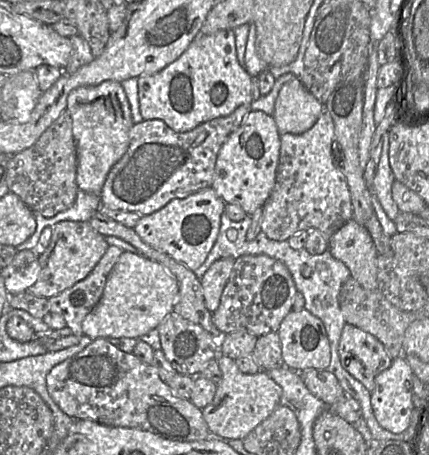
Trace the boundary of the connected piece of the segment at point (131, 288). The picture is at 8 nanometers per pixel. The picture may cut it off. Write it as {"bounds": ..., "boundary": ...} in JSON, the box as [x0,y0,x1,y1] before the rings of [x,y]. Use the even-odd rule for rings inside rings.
{"bounds":[82,251,178,338],"boundary":[[[122,251],[107,278],[98,304],[82,323],[83,336],[103,338],[135,338],[157,328],[173,311],[178,296],[178,283],[167,269],[140,253]]]}

